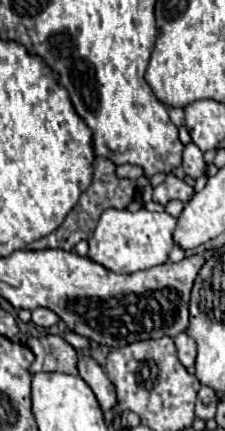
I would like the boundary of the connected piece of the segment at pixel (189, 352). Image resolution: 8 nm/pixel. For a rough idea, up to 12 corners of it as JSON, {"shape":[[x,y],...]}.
{"shape":[[186,333],[174,337],[180,363],[194,365],[196,343]]}

